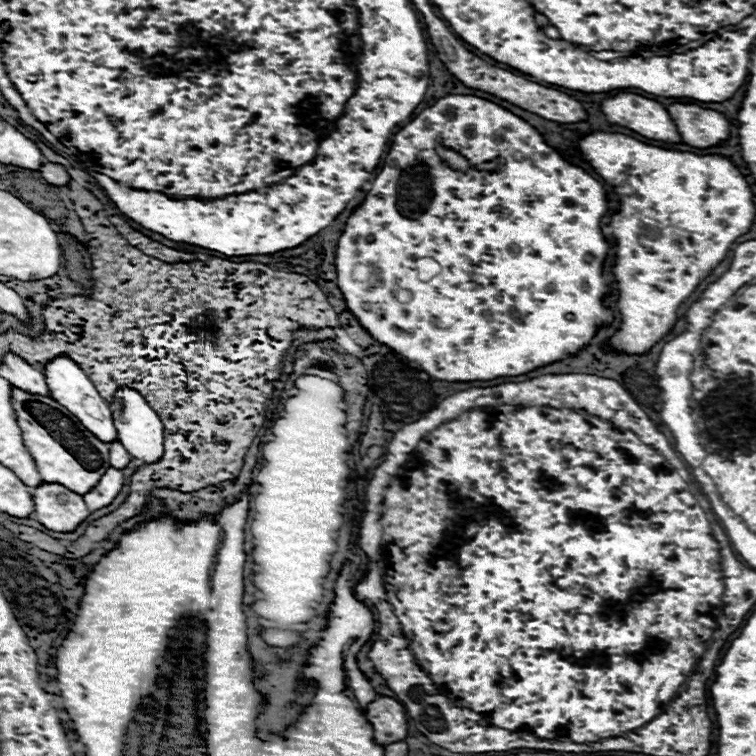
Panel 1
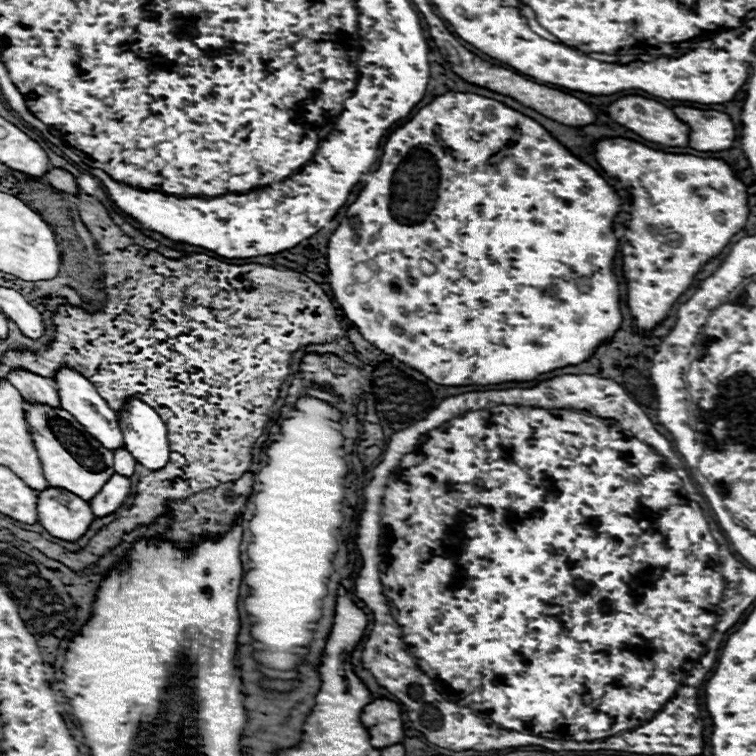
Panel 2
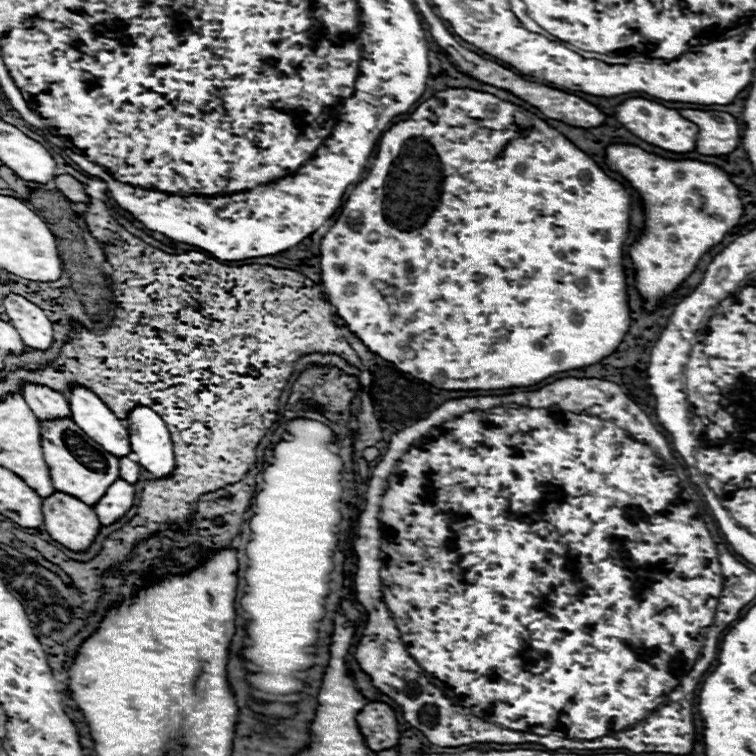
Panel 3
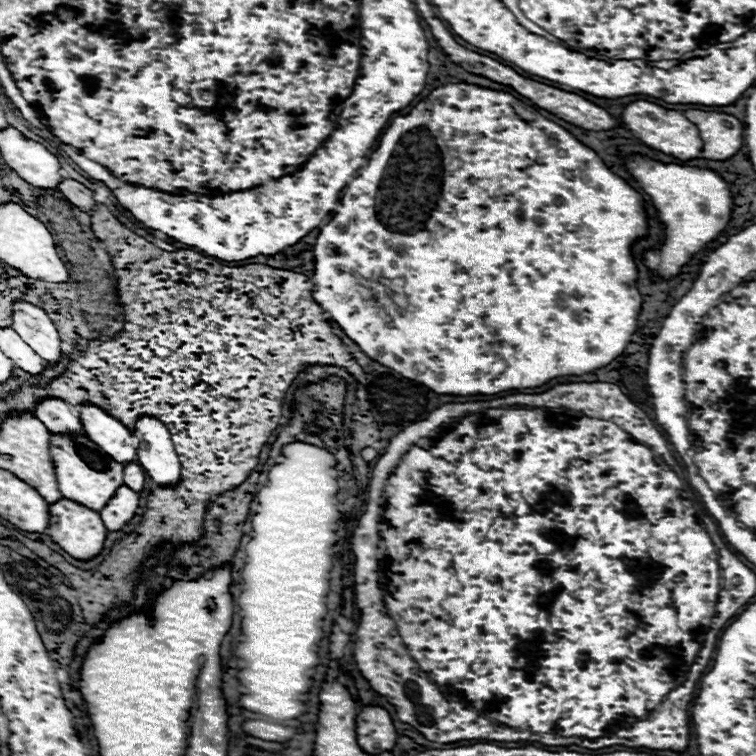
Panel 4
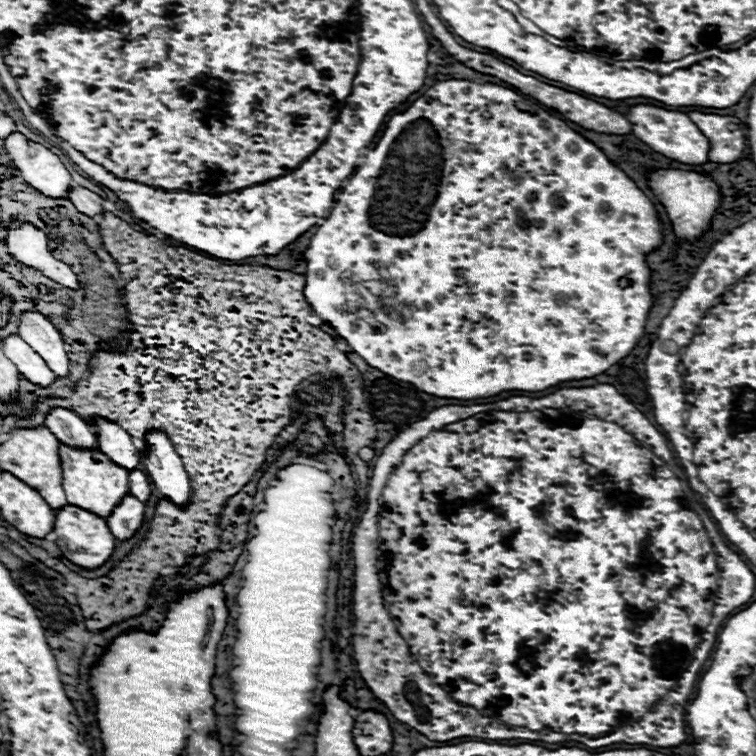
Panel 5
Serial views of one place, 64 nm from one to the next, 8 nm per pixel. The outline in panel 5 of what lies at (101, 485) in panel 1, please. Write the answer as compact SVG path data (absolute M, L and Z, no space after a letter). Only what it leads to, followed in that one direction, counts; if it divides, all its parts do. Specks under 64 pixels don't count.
M126 494L122 502L112 510L112 514L106 518L108 528L118 540L130 538L144 520L144 504L134 498L132 494Z

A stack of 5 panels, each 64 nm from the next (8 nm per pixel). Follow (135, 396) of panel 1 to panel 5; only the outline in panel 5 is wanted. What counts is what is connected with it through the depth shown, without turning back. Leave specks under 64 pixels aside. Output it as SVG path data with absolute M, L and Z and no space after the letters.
M146 432L146 448L142 450L142 466L158 492L178 506L186 506L190 498L190 480L180 456L164 432Z

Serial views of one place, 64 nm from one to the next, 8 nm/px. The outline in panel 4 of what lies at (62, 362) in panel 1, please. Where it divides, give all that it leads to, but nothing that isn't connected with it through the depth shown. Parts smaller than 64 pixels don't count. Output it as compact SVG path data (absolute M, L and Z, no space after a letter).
M94 404L80 406L80 422L92 442L102 446L106 454L118 458L118 462L132 462L136 456L136 446L132 432L114 416L104 412Z

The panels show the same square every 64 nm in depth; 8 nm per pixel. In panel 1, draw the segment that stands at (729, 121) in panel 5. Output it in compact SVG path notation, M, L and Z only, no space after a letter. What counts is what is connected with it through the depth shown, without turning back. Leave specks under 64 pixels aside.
M670 104L666 110L674 120L682 142L690 146L708 148L728 138L728 120L714 110L696 104Z

